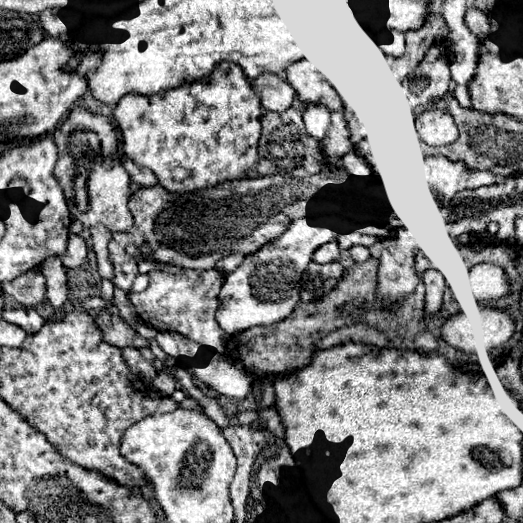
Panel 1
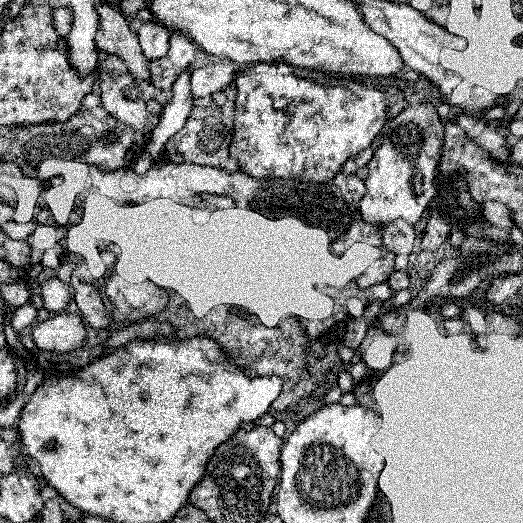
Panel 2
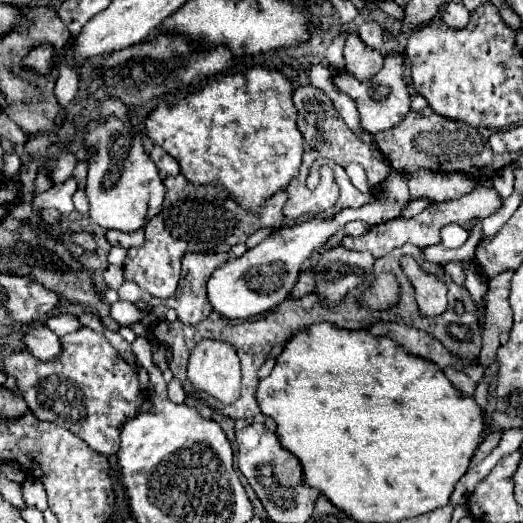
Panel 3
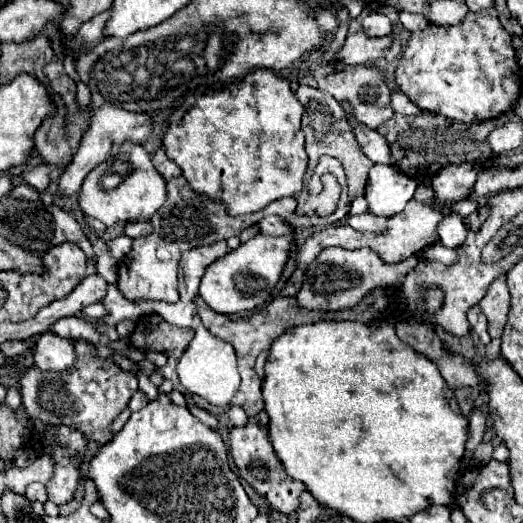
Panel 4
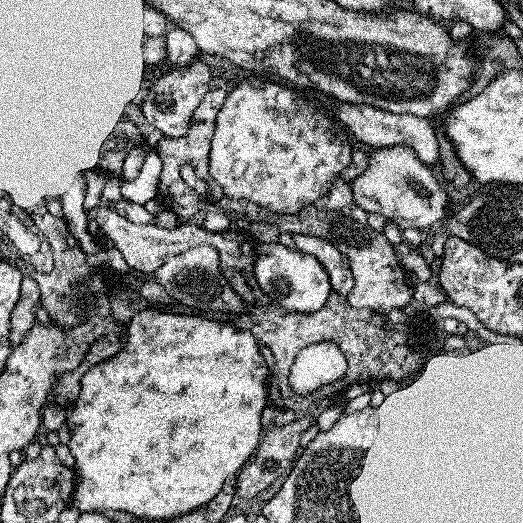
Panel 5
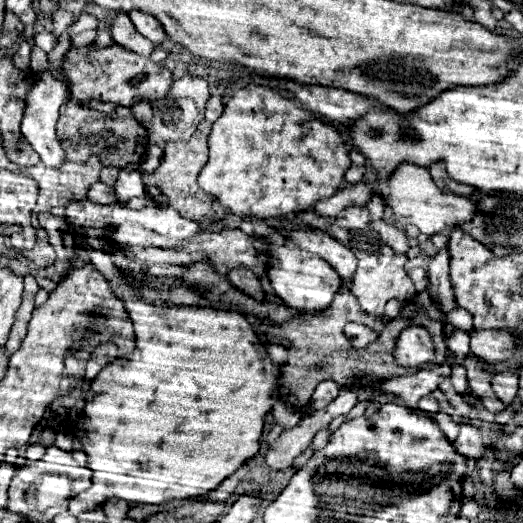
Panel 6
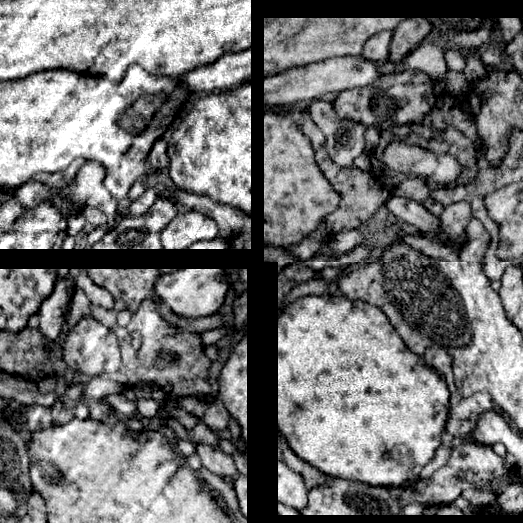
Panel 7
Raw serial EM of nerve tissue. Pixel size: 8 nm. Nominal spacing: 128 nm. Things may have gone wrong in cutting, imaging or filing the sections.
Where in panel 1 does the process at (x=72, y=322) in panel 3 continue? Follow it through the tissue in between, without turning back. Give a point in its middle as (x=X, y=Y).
(x=26, y=319)

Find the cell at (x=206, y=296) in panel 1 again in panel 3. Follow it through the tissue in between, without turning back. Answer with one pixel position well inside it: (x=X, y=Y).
(x=190, y=303)

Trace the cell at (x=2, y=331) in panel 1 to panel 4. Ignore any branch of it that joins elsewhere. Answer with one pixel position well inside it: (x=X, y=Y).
(x=52, y=353)

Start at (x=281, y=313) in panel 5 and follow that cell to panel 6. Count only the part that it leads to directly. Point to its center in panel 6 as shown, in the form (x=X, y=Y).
(x=319, y=350)

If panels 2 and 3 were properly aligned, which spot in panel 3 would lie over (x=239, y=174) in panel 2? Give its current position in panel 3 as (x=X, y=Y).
(x=283, y=174)

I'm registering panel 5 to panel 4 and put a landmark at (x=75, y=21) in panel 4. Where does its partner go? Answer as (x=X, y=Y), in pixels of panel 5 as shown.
(x=447, y=21)

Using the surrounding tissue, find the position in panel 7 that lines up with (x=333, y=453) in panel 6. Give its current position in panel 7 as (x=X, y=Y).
(x=174, y=460)

